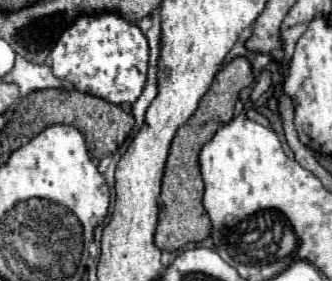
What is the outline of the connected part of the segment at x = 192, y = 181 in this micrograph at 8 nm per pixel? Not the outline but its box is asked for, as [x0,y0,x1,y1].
[154,59,252,251]

